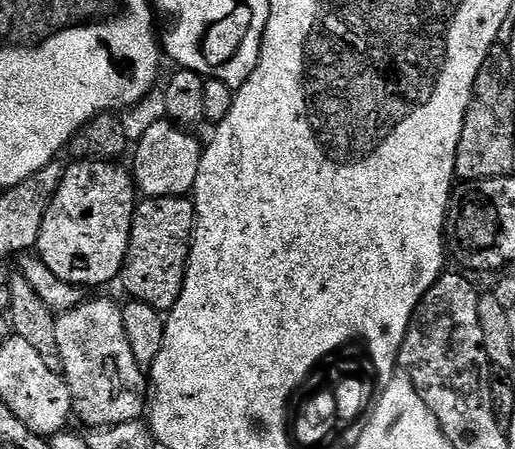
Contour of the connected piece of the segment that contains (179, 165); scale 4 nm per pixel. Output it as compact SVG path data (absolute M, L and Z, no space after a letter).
M163 121L152 125L133 148L135 188L147 199L159 199L165 195L189 196L196 185L196 173L200 173L203 150L203 144L198 144L194 133L179 127L177 123Z

